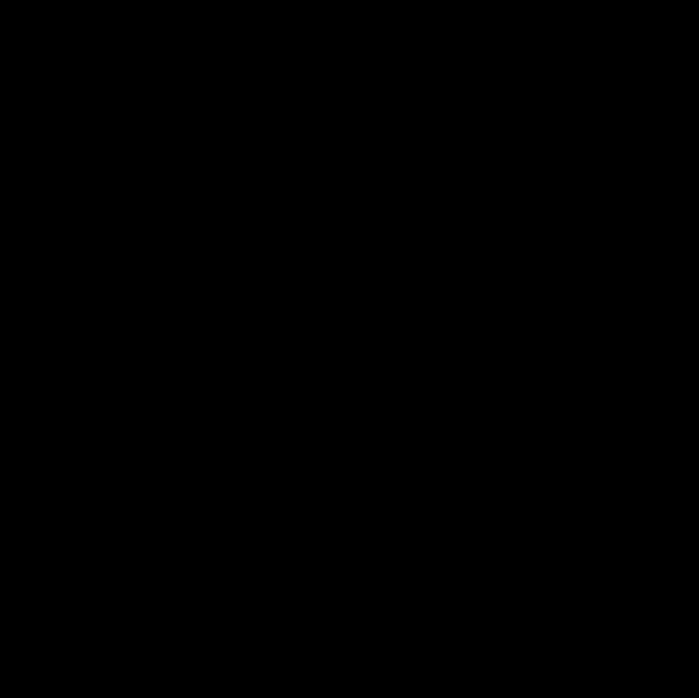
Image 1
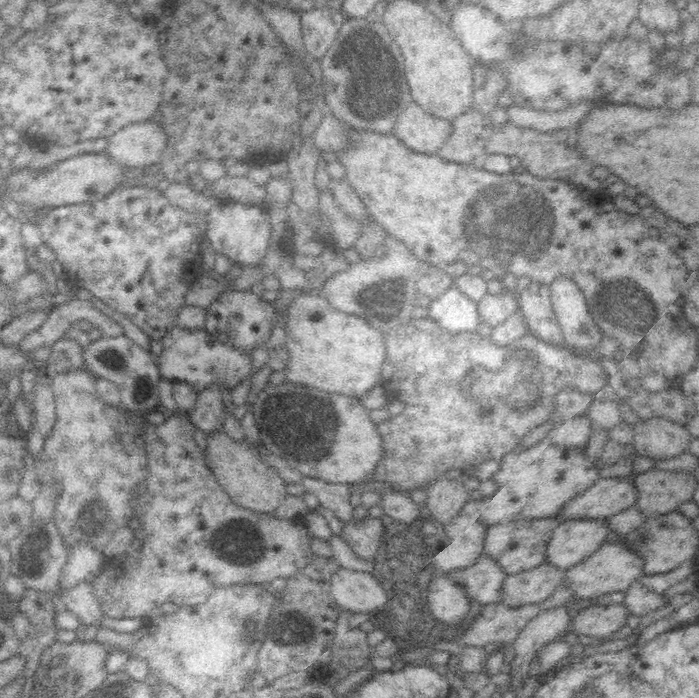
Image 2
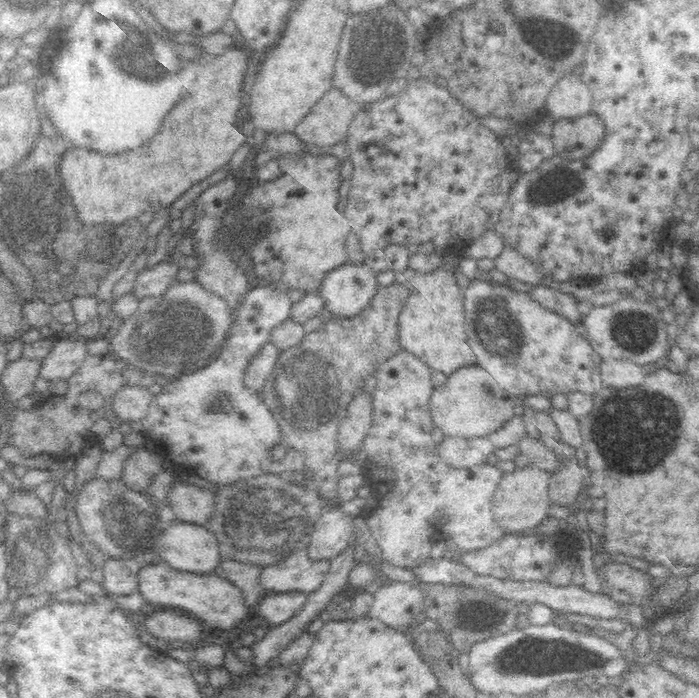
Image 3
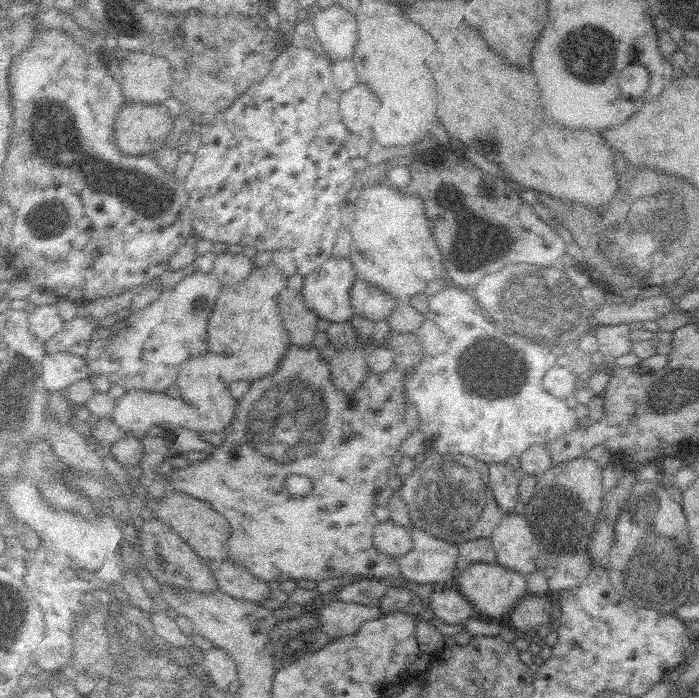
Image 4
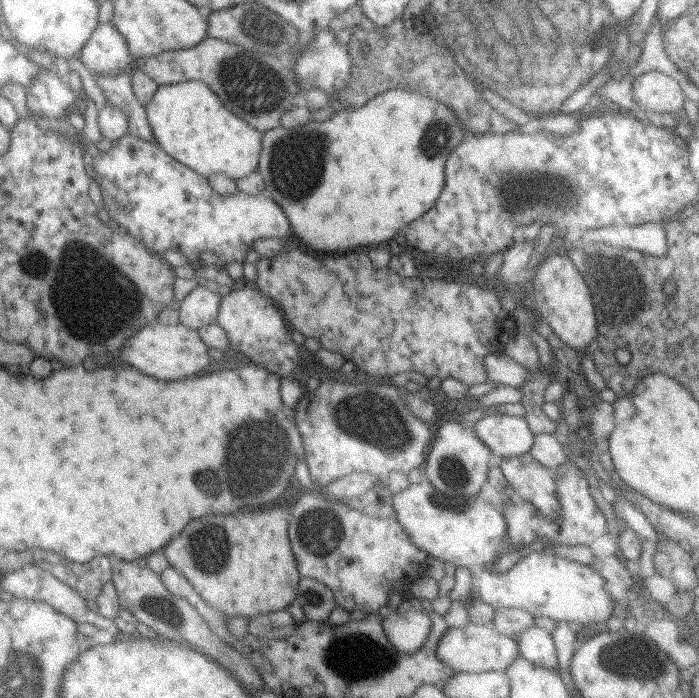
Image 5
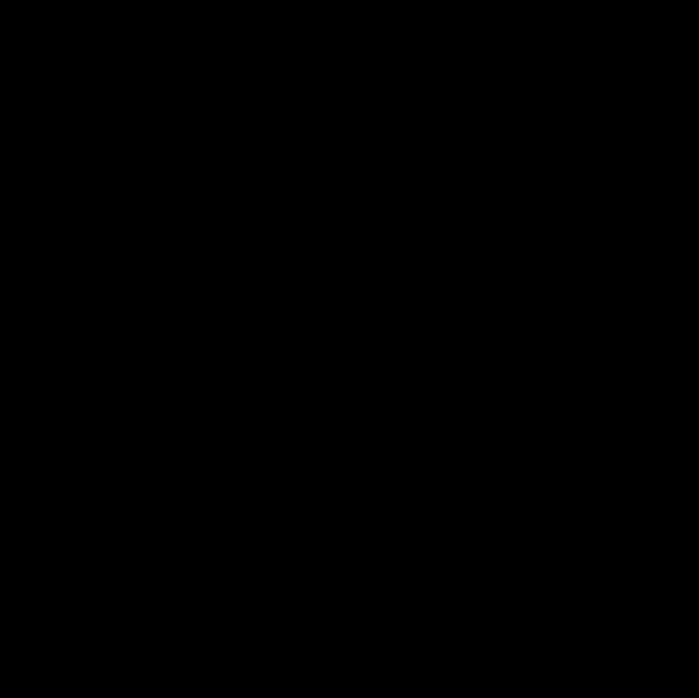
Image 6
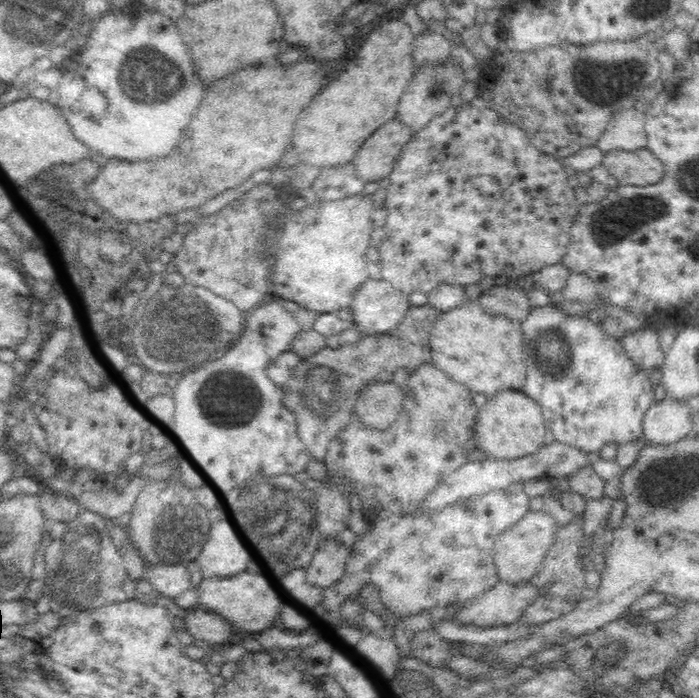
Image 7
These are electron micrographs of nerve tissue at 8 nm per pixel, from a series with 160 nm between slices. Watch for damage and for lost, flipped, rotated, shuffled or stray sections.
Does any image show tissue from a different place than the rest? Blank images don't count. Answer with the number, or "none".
5

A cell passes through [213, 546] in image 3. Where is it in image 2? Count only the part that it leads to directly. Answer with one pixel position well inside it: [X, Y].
[572, 542]

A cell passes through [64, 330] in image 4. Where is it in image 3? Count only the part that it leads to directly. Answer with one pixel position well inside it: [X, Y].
[552, 300]

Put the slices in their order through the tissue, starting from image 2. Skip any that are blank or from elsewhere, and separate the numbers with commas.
2, 3, 7, 4

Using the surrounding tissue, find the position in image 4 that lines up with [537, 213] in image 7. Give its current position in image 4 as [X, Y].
[218, 186]

